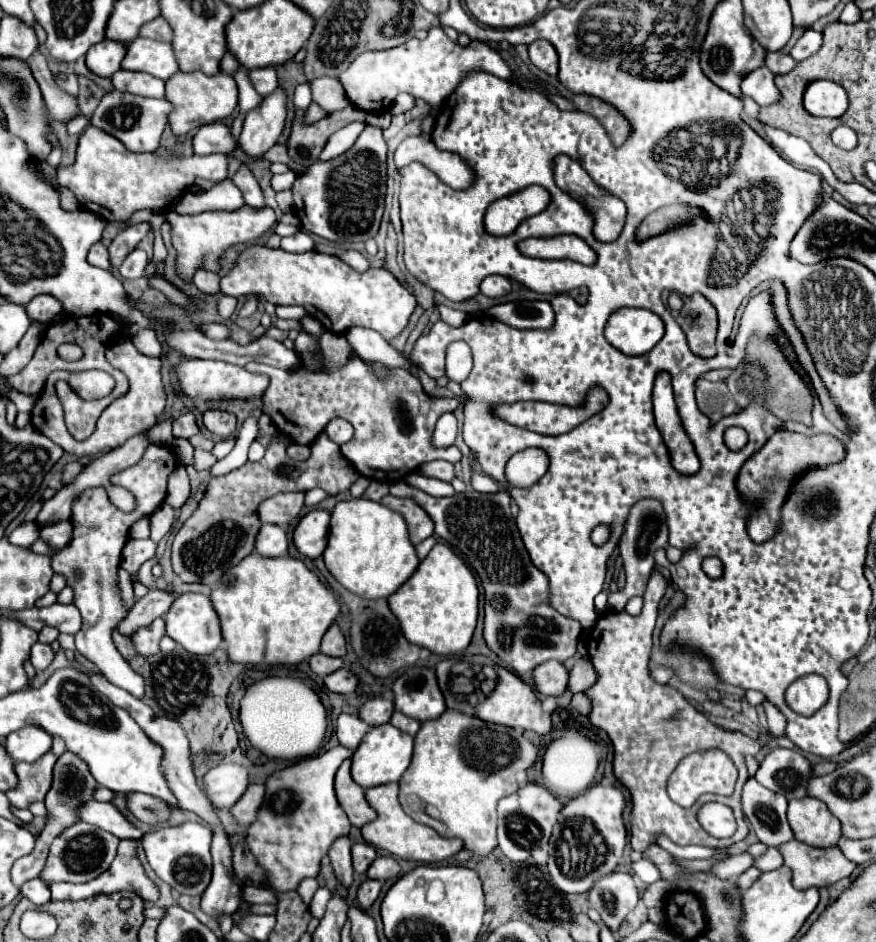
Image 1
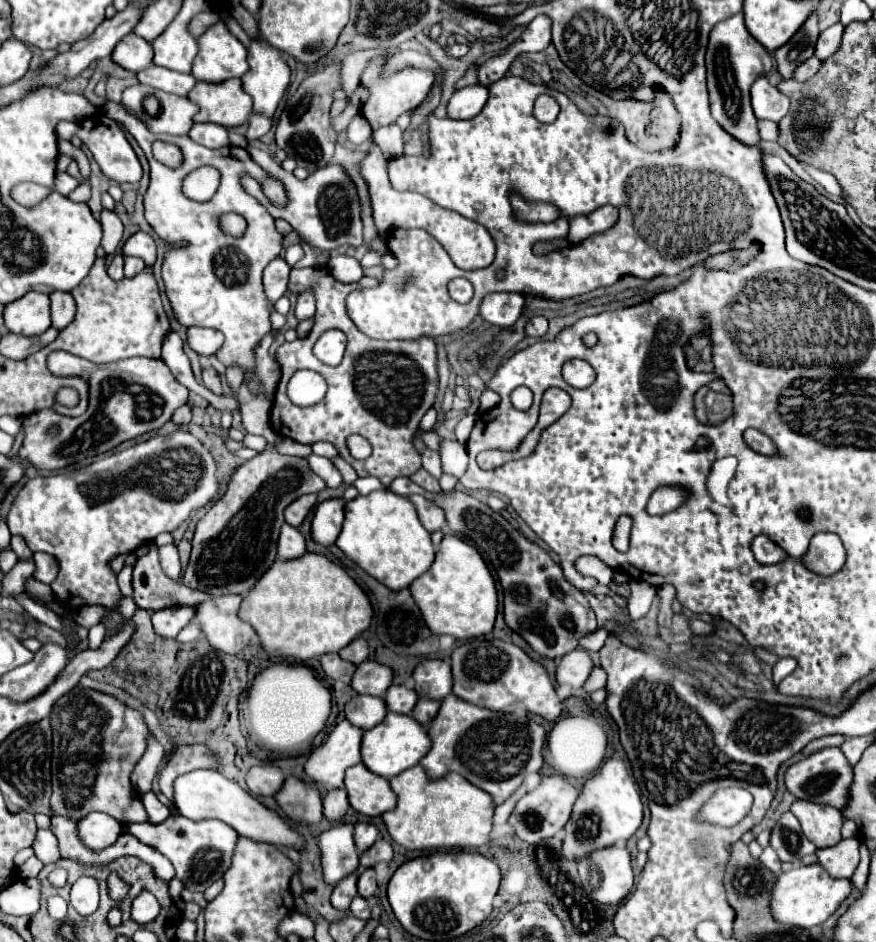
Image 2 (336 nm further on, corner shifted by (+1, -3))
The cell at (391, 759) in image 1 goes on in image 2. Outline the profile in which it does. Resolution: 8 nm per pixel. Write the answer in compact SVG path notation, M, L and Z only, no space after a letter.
M387 712L385 720L381 724L363 732L361 758L363 758L363 764L367 766L369 772L389 780L389 778L401 774L403 770L415 766L425 756L425 752L429 748L431 748L431 740L427 736L427 730L419 722L413 722L413 718L405 716L405 714Z

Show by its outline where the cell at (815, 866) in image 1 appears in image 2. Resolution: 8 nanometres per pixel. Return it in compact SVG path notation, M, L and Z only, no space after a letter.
M841 840L837 846L817 850L815 854L831 878L851 878L859 864L859 840Z

